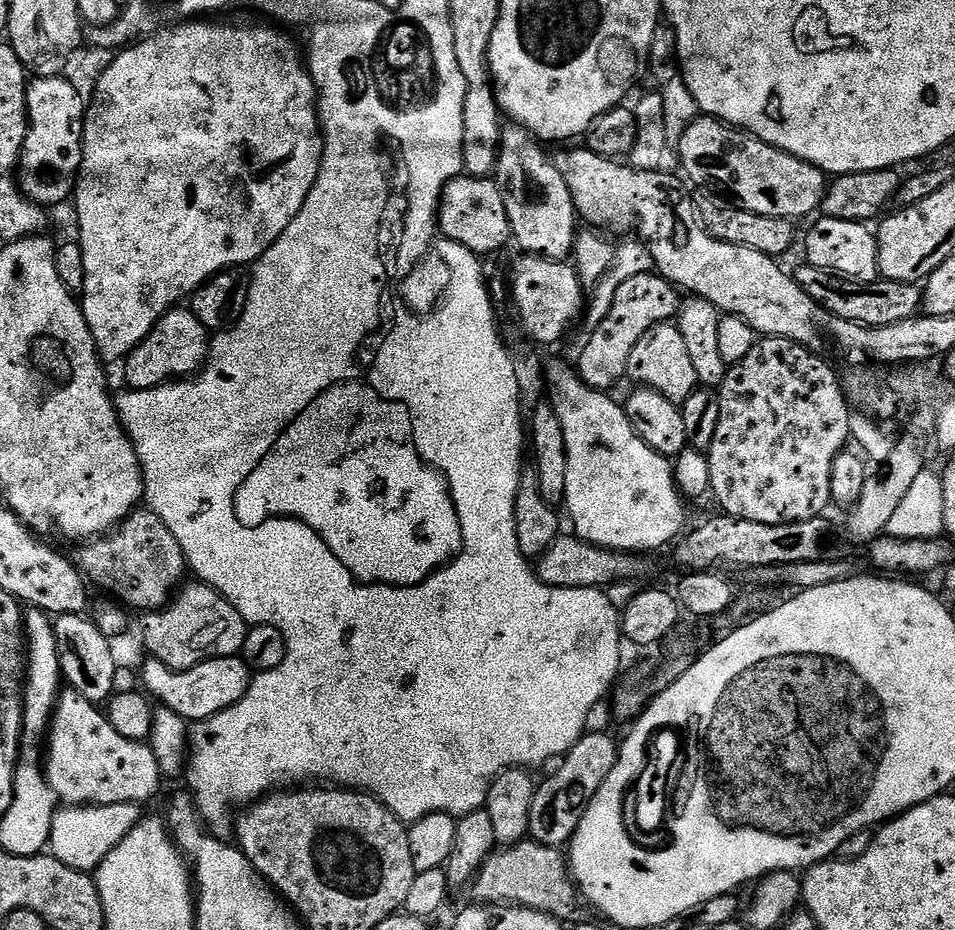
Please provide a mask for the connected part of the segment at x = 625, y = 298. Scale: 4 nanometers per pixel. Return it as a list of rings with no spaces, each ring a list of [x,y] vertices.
[[[655,271],[640,274],[630,278],[628,282],[623,282],[618,288],[613,308],[606,315],[605,321],[598,326],[595,333],[585,339],[584,349],[580,352],[580,364],[578,363],[580,377],[600,392],[612,390],[620,379],[625,379],[630,354],[634,346],[638,346],[640,339],[655,324],[671,321],[681,311],[682,300],[680,304],[679,295],[681,296],[681,293],[676,285]]]

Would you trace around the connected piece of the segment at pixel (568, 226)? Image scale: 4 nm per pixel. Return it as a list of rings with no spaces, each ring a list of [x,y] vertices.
[[[509,123],[501,129],[496,176],[504,189],[506,214],[510,214],[512,240],[521,253],[567,261],[573,255],[578,231],[576,207],[570,186],[555,161],[546,156],[539,141],[525,128]]]

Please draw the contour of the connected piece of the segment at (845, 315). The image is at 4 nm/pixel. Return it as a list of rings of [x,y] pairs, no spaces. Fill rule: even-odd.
[[[807,262],[801,264],[801,268],[794,272],[794,279],[800,283],[802,290],[806,290],[806,294],[810,294],[810,298],[814,298],[816,304],[833,316],[855,324],[865,324],[867,328],[885,328],[894,326],[894,322],[906,322],[921,315],[924,293],[919,283],[881,278],[864,284],[861,280],[850,280],[847,276],[837,276],[835,272],[815,268]]]

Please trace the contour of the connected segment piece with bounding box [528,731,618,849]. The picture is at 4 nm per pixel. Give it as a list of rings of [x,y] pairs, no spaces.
[[[592,732],[581,736],[568,755],[559,761],[560,769],[536,789],[534,806],[530,806],[528,836],[540,844],[563,849],[571,845],[572,836],[578,830],[590,802],[598,794],[602,782],[614,770],[618,755],[618,740],[604,732]]]

